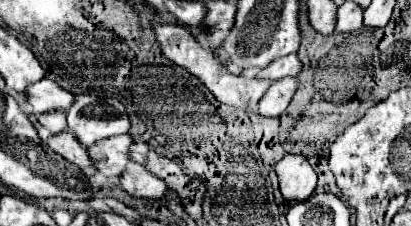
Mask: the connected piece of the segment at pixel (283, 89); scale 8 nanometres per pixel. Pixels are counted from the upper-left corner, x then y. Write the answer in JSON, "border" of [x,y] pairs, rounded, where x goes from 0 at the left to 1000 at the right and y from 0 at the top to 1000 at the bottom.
{"border":[[[723,341],[679,350],[635,429],[630,500],[645,509],[645,518],[679,518],[698,482],[698,465],[703,465],[708,429],[718,420],[718,403],[723,403]]]}

